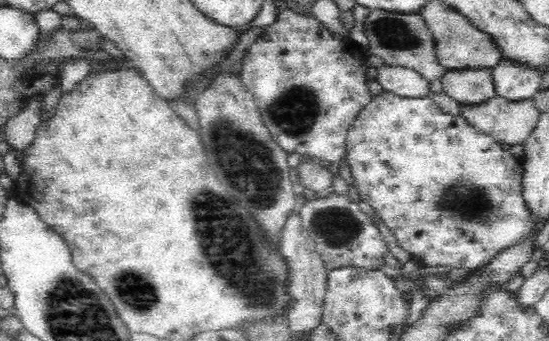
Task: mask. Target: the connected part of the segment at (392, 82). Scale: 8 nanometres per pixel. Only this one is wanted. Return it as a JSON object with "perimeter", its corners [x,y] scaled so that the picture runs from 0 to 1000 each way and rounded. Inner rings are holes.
{"perimeter":[[[698,188],[685,211],[683,232],[701,270],[752,287],[778,284],[785,273],[785,235],[754,202]]]}

